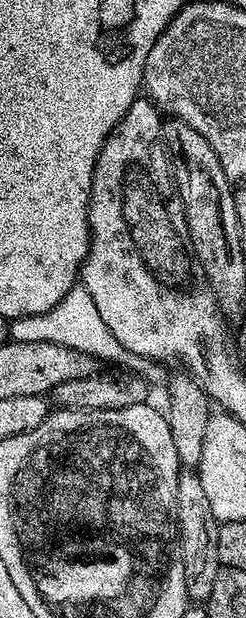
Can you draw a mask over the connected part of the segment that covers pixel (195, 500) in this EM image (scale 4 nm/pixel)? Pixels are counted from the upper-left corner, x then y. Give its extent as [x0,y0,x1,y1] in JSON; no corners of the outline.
[176,471,223,602]

